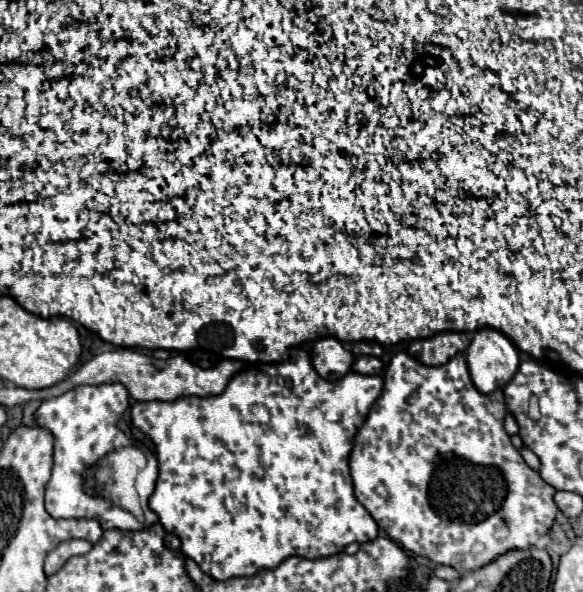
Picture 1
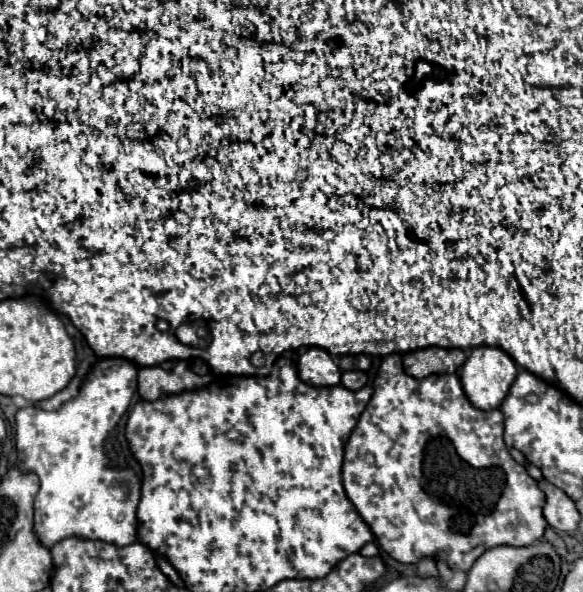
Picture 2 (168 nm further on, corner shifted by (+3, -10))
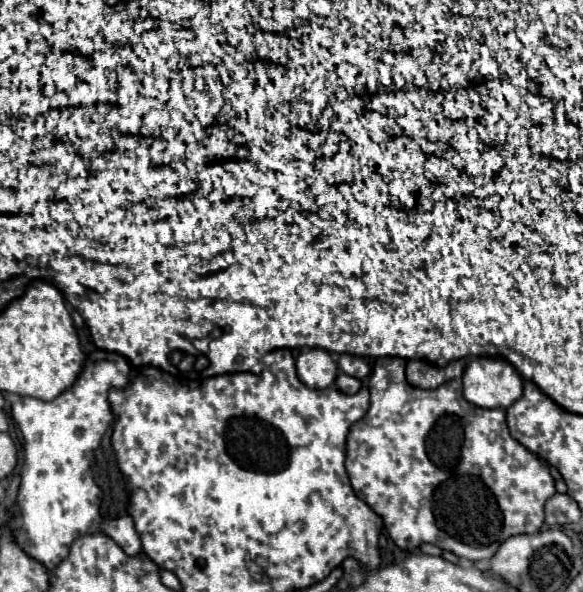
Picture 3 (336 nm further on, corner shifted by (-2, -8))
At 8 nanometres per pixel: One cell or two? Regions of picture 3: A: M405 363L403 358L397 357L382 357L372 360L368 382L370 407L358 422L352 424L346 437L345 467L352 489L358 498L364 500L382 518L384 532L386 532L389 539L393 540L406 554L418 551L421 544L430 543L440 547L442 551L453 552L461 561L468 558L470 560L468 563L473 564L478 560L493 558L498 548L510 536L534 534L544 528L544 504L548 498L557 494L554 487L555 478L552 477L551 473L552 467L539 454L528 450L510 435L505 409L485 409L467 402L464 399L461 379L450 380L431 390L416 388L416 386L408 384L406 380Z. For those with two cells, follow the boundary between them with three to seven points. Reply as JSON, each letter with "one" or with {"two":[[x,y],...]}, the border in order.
{"A":"one"}

